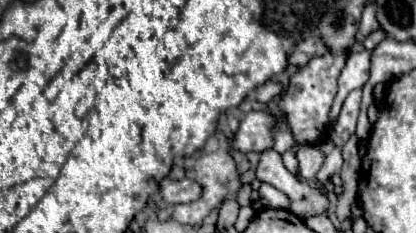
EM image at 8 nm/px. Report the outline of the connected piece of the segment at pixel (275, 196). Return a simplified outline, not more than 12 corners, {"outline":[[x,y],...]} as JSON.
{"outline":[[269,183],[259,195],[265,209],[289,209],[289,197]]}

